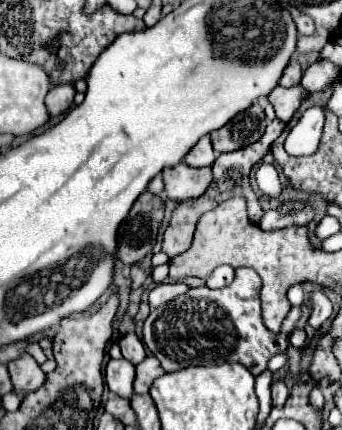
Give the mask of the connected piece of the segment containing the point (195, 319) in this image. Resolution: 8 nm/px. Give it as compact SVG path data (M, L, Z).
M239 268L235 280L221 288L211 290L207 286L191 288L183 296L151 310L143 324L143 344L161 362L165 372L175 372L187 366L239 362L253 376L267 370L267 362L275 354L287 350L287 336L295 330L295 322L301 316L301 308L291 308L281 324L281 332L269 332L261 320L259 308L261 278L255 270Z

